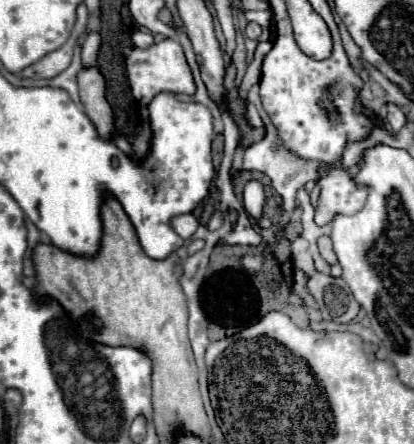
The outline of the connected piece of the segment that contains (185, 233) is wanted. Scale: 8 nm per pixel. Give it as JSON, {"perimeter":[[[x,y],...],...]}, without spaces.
{"perimeter":[[[187,213],[187,215],[179,215],[179,217],[175,217],[171,225],[173,225],[173,229],[175,229],[177,235],[181,235],[183,239],[189,239],[189,237],[197,231],[199,221],[197,221],[191,213]]]}

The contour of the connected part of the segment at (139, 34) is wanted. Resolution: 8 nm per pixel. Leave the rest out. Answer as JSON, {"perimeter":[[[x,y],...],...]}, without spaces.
{"perimeter":[[[137,29],[133,35],[131,35],[131,41],[137,45],[137,47],[141,47],[141,49],[145,49],[145,47],[149,47],[155,39],[153,39],[153,35],[151,33],[147,33],[147,31],[141,31],[141,29]]]}

